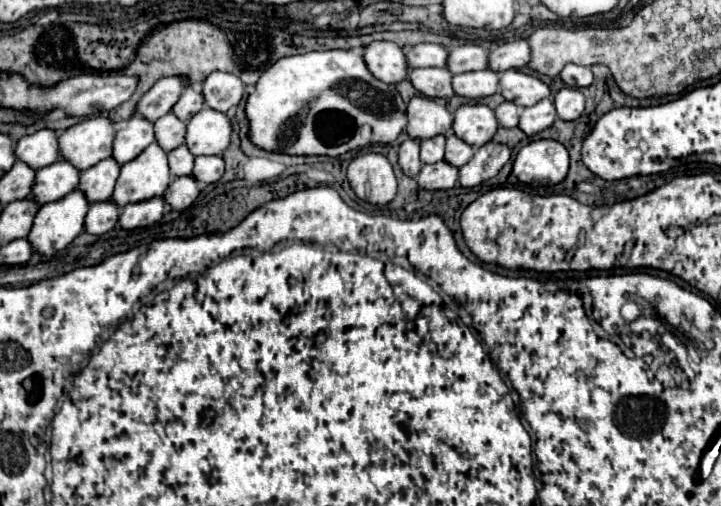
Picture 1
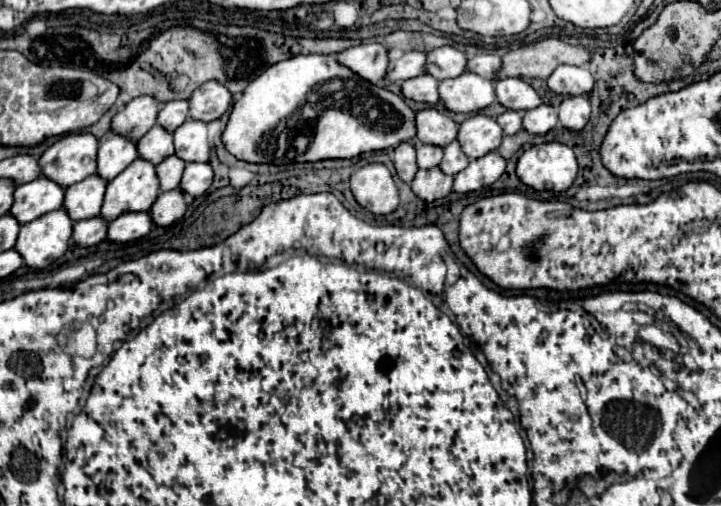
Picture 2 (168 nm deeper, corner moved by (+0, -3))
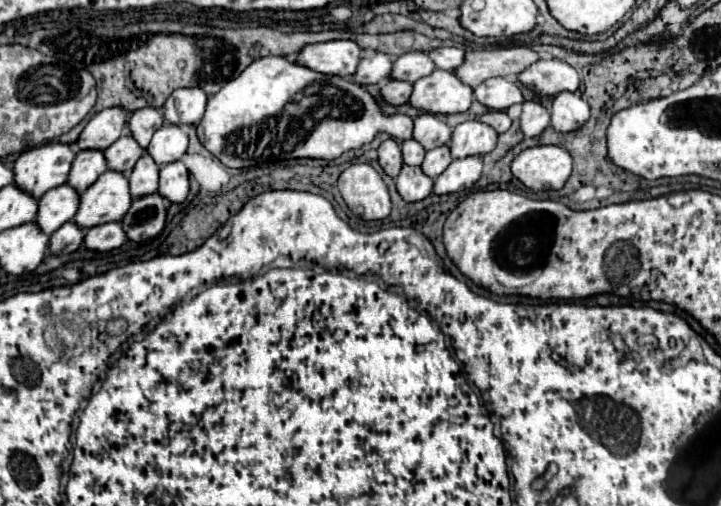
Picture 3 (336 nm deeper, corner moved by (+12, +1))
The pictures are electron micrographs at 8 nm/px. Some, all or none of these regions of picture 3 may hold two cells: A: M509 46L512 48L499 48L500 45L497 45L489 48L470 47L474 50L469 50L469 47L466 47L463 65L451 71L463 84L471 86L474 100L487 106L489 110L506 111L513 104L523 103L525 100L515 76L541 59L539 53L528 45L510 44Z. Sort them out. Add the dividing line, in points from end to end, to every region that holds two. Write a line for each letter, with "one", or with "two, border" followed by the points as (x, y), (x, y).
A: two, border (514, 80), (503, 76), (493, 76), (488, 77), (472, 88)

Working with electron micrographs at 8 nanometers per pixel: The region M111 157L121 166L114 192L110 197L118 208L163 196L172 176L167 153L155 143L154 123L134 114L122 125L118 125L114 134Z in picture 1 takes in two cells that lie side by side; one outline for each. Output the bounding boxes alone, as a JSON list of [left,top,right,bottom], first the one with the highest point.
[[111,114,155,166],[110,142,171,208]]

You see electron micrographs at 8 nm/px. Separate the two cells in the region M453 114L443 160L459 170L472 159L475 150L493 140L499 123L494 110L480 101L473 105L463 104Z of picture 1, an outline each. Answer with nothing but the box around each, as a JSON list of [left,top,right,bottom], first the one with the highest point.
[[451,104,499,150],[443,131,474,170]]

